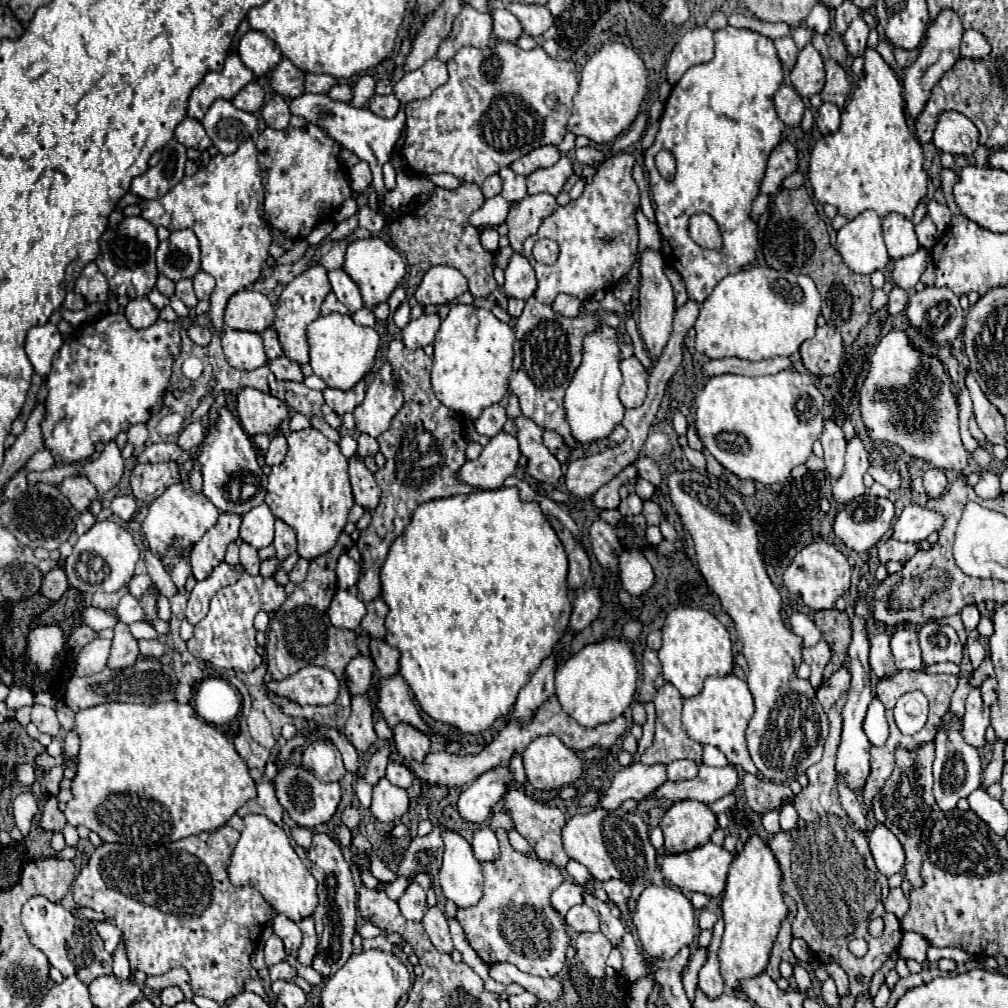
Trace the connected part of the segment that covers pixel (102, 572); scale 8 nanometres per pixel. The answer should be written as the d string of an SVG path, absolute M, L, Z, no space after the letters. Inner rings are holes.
M105 519L97 521L87 533L83 533L75 547L73 553L65 559L65 573L69 577L69 583L83 591L83 593L115 593L127 585L127 581L135 575L135 565L141 557L141 551L133 539L133 535L119 523Z

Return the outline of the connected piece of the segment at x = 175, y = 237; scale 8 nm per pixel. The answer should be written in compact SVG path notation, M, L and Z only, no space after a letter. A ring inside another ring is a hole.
M189 229L171 231L169 239L157 247L157 269L171 281L193 277L201 269L201 249L197 235Z

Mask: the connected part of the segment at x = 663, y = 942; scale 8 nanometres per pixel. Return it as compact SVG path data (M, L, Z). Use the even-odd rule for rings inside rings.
M649 885L637 899L637 911L633 915L633 927L647 955L659 959L671 959L681 947L689 945L695 937L695 909L691 901L669 885Z

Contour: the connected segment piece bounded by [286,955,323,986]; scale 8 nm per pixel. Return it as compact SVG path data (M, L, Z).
M287 955L286 961L303 977L311 986L318 986L323 978L312 968L301 965L294 955Z

